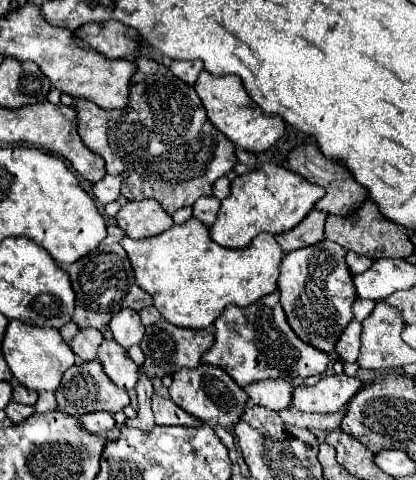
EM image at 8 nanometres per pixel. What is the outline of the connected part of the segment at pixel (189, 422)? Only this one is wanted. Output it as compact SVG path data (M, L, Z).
M158 393L152 395L152 411L154 411L154 419L158 425L184 425L184 427L200 427L204 423L198 423L198 419L194 419L192 415L186 415L170 397L162 397Z

